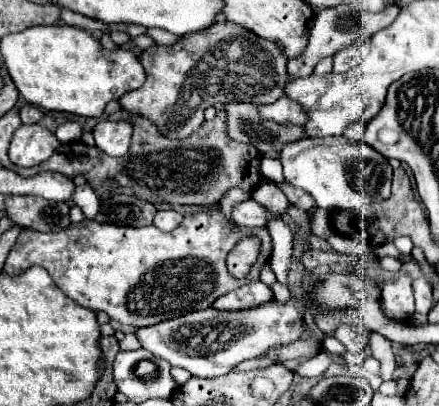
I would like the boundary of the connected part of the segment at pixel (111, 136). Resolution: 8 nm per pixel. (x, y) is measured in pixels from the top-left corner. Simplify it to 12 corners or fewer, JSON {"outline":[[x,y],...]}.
{"outline":[[102,120],[94,128],[96,146],[120,158],[130,148],[132,124]]}

